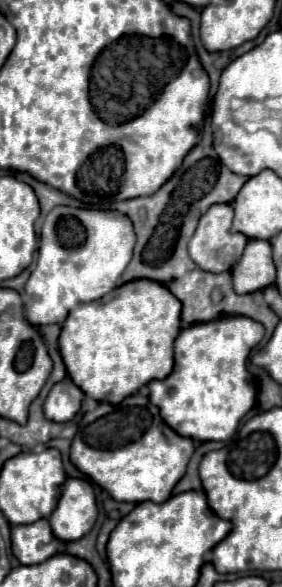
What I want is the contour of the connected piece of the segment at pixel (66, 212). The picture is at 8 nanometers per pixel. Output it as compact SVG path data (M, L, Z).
M56 206L48 212L38 248L38 262L25 285L24 316L32 326L62 324L78 304L100 300L118 286L136 244L128 216L104 210Z

